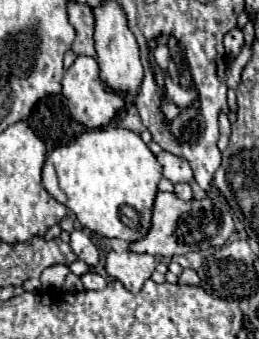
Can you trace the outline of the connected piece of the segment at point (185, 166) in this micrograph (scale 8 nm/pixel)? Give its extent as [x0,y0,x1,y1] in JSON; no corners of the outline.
[158,152,194,184]

